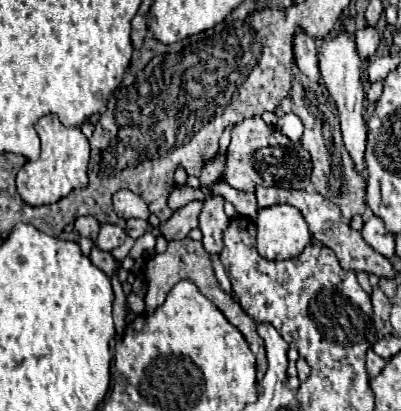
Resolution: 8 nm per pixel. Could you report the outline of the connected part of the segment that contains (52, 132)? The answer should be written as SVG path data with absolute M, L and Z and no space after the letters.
M48 114L36 122L36 132L42 142L42 154L36 162L26 162L18 170L16 186L22 200L30 206L54 204L60 198L68 196L74 188L86 188L90 144L88 138L80 132L80 128L66 128L54 114Z

